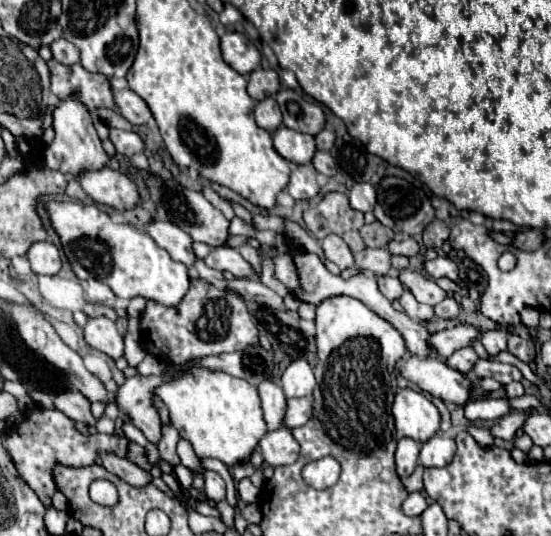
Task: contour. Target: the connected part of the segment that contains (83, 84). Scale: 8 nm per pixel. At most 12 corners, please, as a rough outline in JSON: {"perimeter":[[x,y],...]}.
{"perimeter":[[54,59],[52,93],[78,93],[90,113],[114,107],[110,81],[100,73]]}

